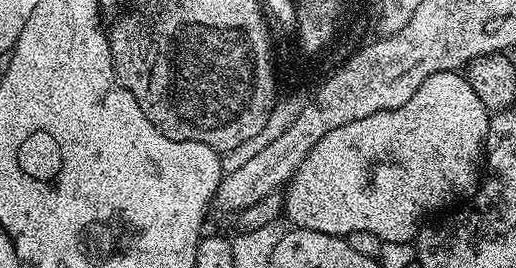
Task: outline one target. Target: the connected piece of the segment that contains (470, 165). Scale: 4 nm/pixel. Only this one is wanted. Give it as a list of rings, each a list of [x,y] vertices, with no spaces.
[[[459,71],[430,74],[430,78],[418,86],[410,102],[330,130],[330,134],[310,150],[283,189],[284,216],[289,225],[341,238],[354,234],[354,230],[370,230],[370,234],[378,234],[386,243],[415,241],[422,227],[420,219],[424,216],[424,208],[432,212],[442,207],[452,192],[464,196],[477,187],[489,119],[489,110],[482,98],[474,94],[467,75]]]

